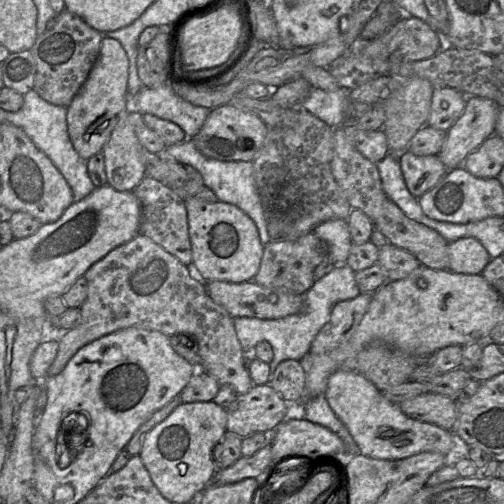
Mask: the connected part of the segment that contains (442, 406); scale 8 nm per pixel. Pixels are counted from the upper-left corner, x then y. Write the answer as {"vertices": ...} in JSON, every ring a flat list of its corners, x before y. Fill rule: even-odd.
{"vertices":[[433,392,404,400,399,406,410,418,435,424,448,431,452,431,457,419,457,400]]}

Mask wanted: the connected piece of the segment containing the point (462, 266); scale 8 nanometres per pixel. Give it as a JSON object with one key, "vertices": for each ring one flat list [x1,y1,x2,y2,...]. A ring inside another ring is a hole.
{"vertices":[[464,237,448,244,449,270,459,274,481,274,491,260,475,238]]}

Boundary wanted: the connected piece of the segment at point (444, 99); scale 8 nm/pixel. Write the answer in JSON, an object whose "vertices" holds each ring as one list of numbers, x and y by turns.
{"vertices":[[435,87,426,125,448,131,463,113,467,96,450,87]]}

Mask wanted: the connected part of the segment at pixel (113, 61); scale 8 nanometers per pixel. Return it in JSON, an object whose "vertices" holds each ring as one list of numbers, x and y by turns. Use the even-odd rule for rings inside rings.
{"vertices":[[103,38,100,54,86,81,67,107,67,127,70,141,84,160,101,153,109,140,121,112,131,108,127,92,129,60,121,43,114,38]]}

